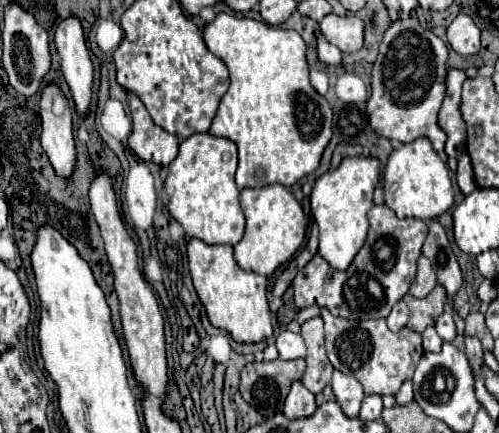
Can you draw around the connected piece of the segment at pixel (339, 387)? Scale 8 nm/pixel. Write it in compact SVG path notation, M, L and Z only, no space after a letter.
M335 371L331 385L333 385L333 393L335 393L337 403L341 405L343 413L347 417L357 417L359 409L361 409L361 401L365 397L361 383L351 375L343 375L341 371Z

